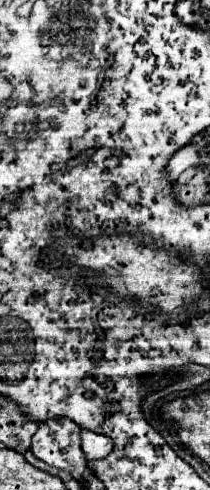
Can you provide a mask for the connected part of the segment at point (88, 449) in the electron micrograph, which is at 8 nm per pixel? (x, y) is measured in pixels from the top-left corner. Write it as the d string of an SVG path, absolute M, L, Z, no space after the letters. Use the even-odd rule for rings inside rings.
M80 428L80 440L82 440L82 452L90 462L102 460L114 450L114 440L110 440L110 436L106 434Z

